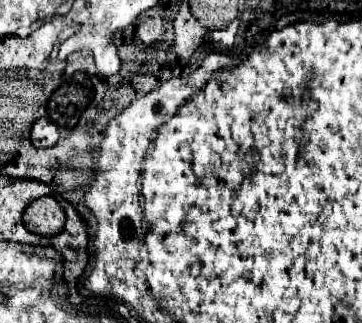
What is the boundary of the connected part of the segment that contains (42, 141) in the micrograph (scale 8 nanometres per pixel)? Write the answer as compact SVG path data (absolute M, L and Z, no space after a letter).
M40 118L34 126L32 126L32 132L30 132L30 140L36 148L50 148L58 142L58 128L48 122L46 118Z

